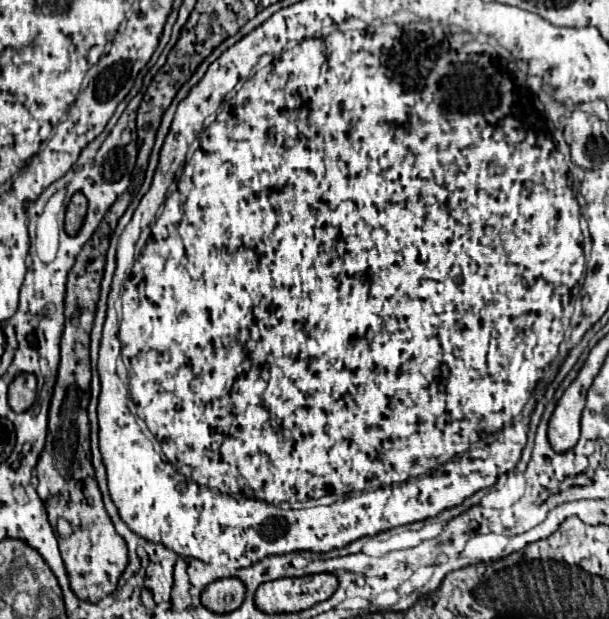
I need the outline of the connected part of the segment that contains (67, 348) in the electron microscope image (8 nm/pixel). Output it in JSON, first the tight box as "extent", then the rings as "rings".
{"extent":[35,228,127,602],"rings":[[[99,228],[93,234],[93,238],[83,246],[73,270],[69,272],[65,296],[65,332],[61,340],[59,376],[49,408],[49,434],[47,444],[35,466],[39,478],[39,498],[43,498],[43,502],[49,502],[49,496],[57,496],[55,508],[49,510],[51,520],[57,520],[61,516],[73,526],[73,534],[69,538],[59,538],[59,550],[73,592],[87,602],[99,602],[107,594],[113,594],[117,588],[117,580],[127,566],[127,544],[115,532],[113,522],[103,506],[101,492],[95,480],[95,470],[89,460],[89,334],[93,328],[95,306],[99,300],[99,284],[103,278],[107,248],[109,234],[105,234],[105,230]]]}

